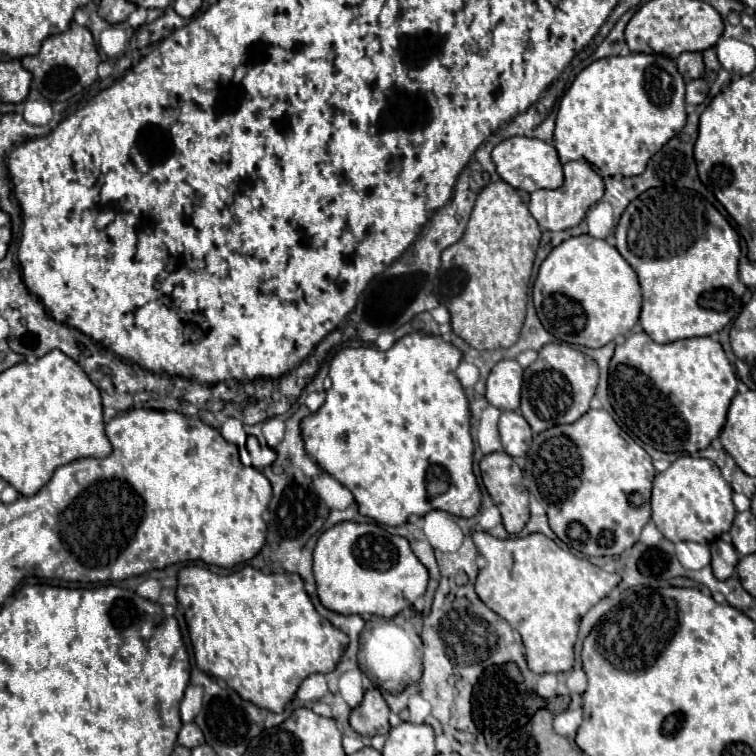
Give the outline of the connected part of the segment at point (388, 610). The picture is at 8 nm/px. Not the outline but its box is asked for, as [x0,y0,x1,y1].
[314,522,428,618]

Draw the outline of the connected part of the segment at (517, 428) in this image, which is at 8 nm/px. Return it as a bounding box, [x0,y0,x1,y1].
[498,412,532,458]

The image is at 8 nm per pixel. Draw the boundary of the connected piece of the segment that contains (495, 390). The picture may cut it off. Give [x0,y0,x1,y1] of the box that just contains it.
[486,360,524,410]

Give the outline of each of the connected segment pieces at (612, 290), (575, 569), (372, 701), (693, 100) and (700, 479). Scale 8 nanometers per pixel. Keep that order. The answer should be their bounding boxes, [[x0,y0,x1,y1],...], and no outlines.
[[534,236,642,348],[472,532,620,674],[350,688,390,736],[686,78,710,104],[652,454,736,544]]

